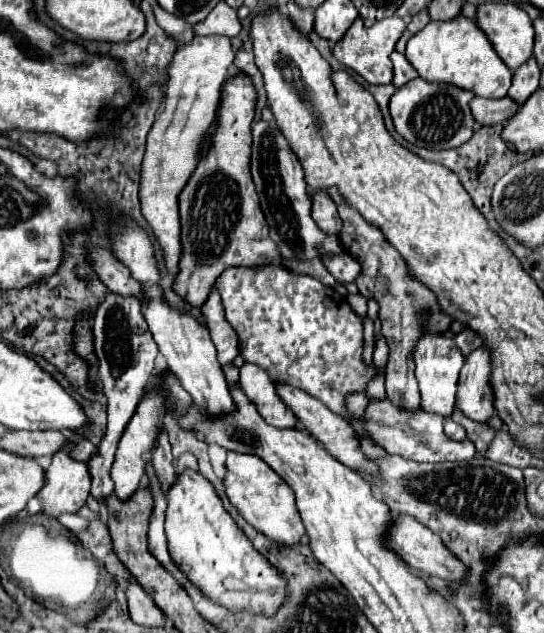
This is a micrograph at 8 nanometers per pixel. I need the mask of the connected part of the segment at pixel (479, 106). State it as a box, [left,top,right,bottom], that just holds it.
[471,97,519,125]

